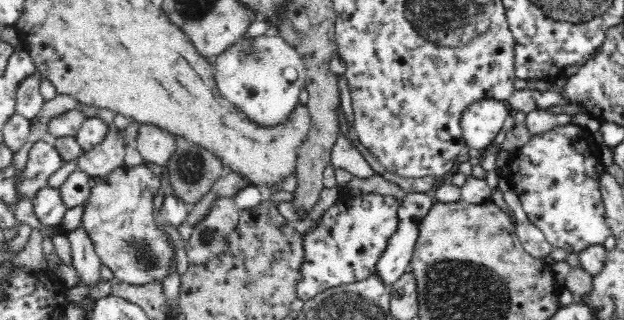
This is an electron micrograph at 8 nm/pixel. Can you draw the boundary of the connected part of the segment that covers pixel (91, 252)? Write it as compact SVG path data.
M84 226L74 228L66 235L72 249L73 266L80 273L80 284L86 284L91 288L100 278L101 258L96 253L94 242L90 239Z

